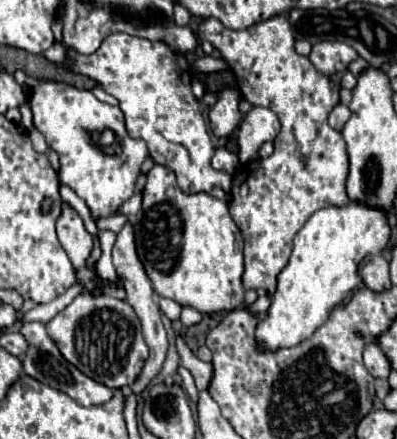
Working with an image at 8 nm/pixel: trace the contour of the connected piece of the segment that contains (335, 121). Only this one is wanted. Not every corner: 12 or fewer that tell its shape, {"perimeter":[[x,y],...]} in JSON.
{"perimeter":[[338,103],[332,109],[328,123],[336,131],[344,127],[350,109]]}

